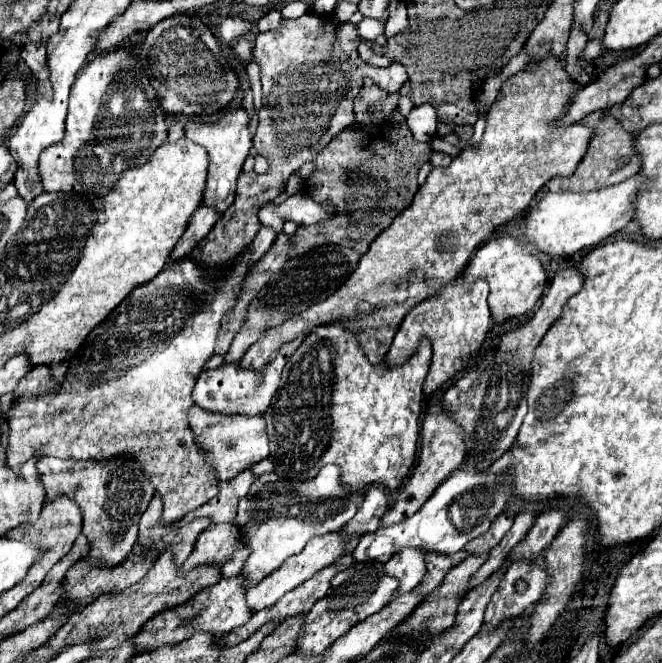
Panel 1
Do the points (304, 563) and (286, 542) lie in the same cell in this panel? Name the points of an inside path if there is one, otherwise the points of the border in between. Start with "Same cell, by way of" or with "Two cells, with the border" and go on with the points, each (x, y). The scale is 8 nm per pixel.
Two cells, with the border (247, 588), (259, 585), (265, 578), (268, 578), (268, 575), (277, 571), (288, 557), (300, 554), (308, 544), (308, 541), (320, 535), (340, 532)

